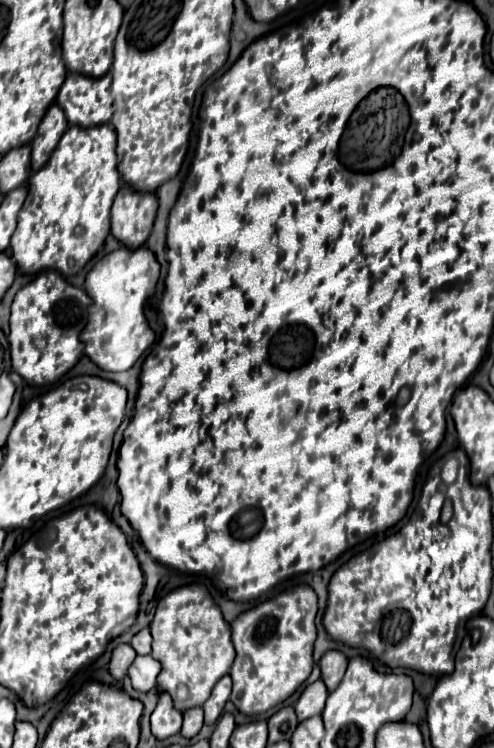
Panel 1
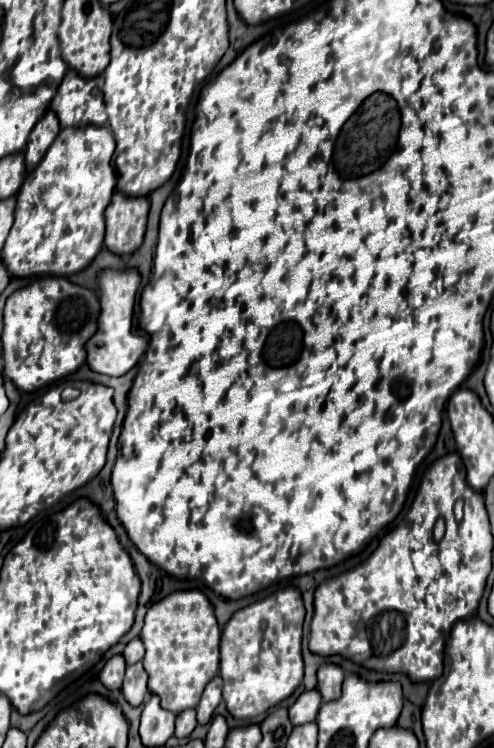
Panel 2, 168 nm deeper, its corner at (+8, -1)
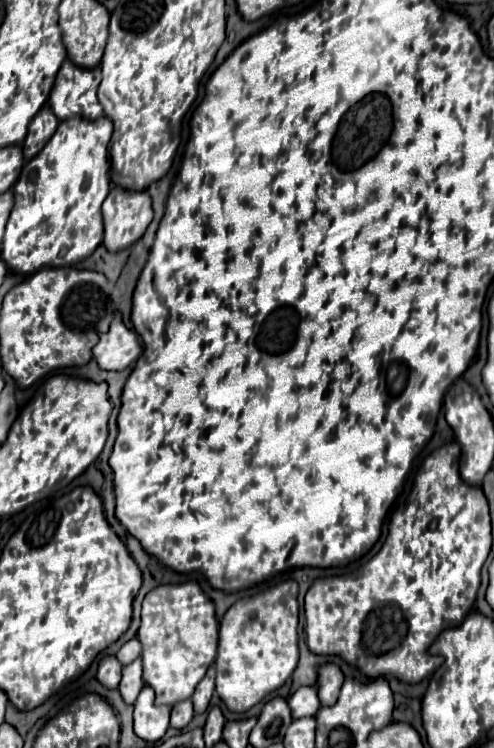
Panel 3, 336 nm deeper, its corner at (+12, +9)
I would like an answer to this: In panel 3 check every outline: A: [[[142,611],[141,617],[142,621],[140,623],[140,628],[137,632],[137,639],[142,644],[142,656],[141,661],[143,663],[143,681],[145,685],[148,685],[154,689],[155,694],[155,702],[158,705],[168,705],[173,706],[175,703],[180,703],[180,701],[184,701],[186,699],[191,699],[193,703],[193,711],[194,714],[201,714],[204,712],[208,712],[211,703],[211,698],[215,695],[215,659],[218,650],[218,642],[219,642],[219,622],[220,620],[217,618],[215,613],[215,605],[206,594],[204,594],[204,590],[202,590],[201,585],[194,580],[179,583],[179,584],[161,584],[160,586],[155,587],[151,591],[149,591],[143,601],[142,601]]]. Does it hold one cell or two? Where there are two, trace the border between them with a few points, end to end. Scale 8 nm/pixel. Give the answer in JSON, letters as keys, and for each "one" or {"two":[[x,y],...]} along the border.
{"A":{"two":[[213,665],[199,680],[191,698]]}}

